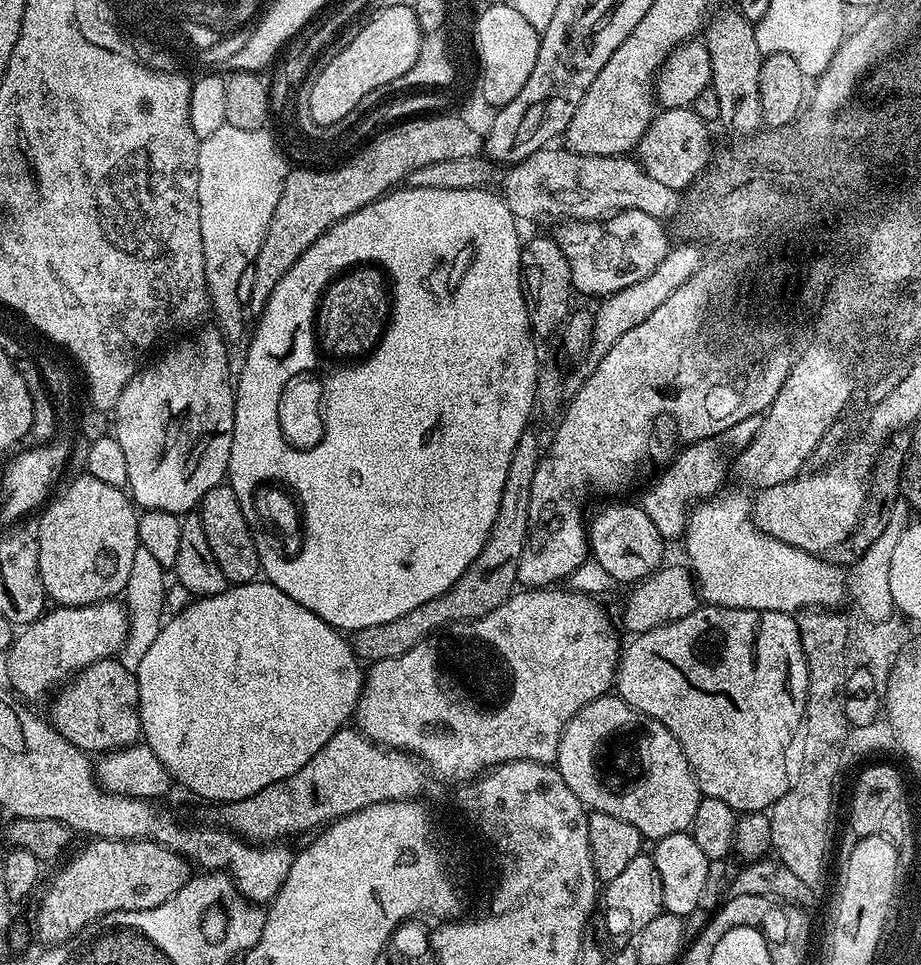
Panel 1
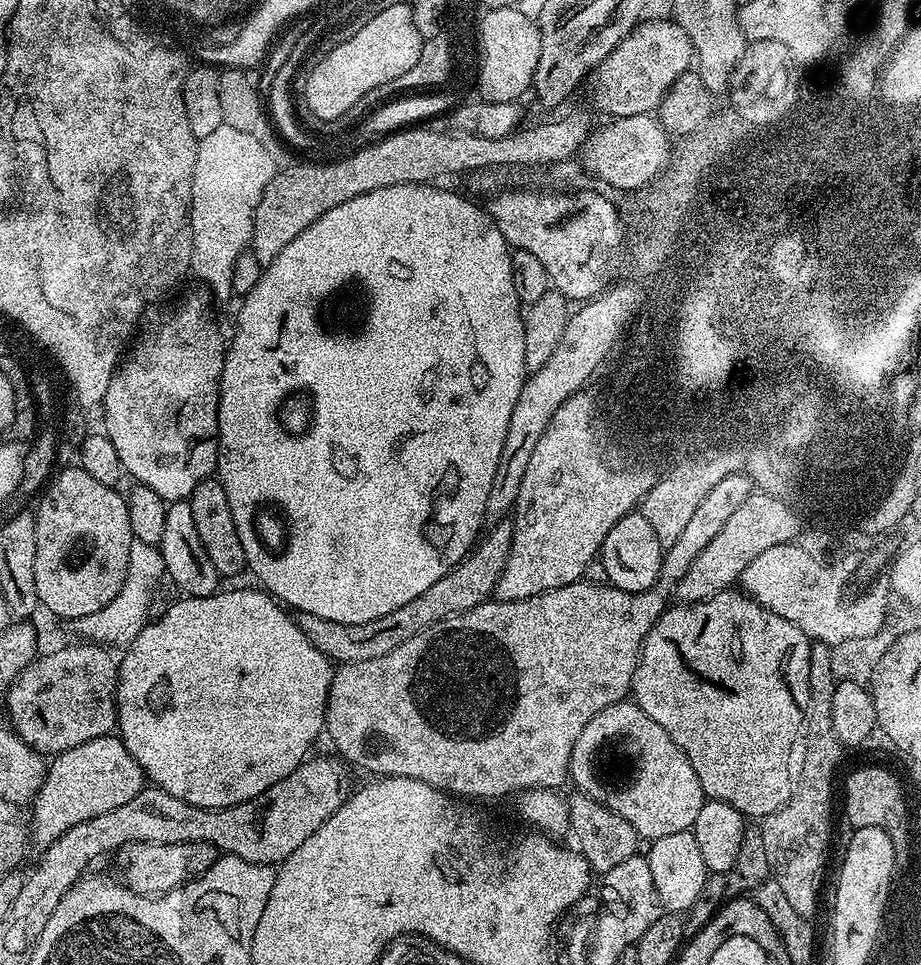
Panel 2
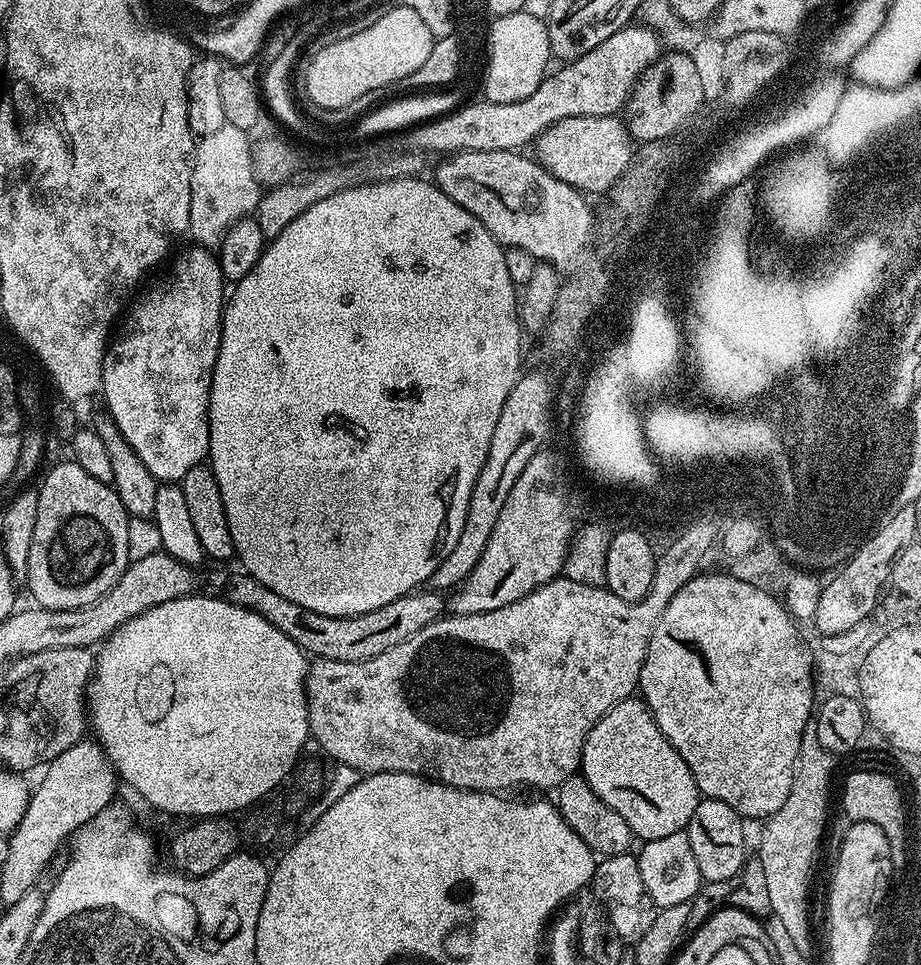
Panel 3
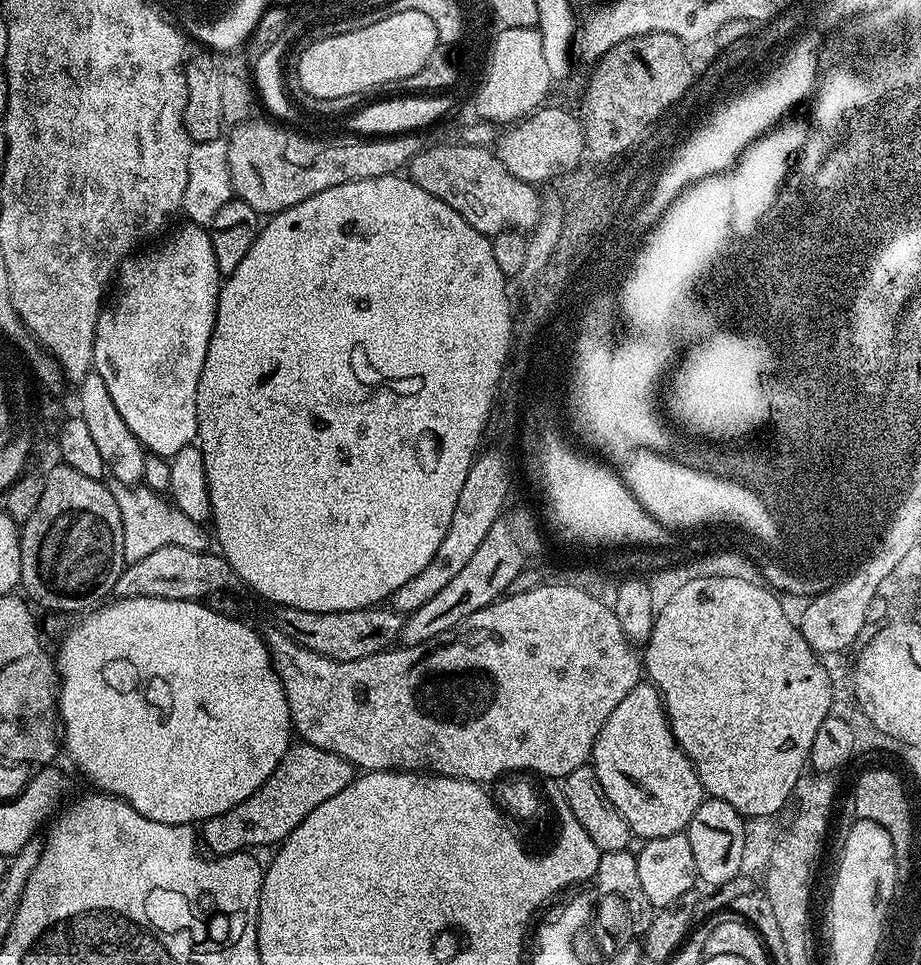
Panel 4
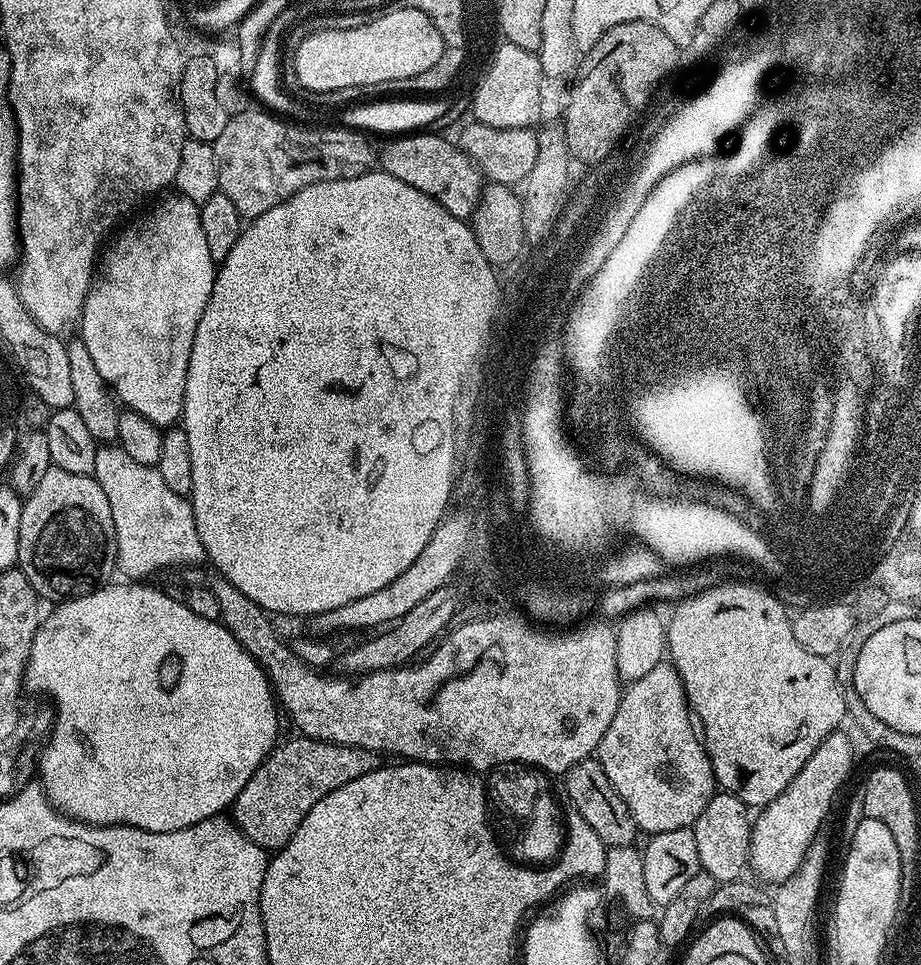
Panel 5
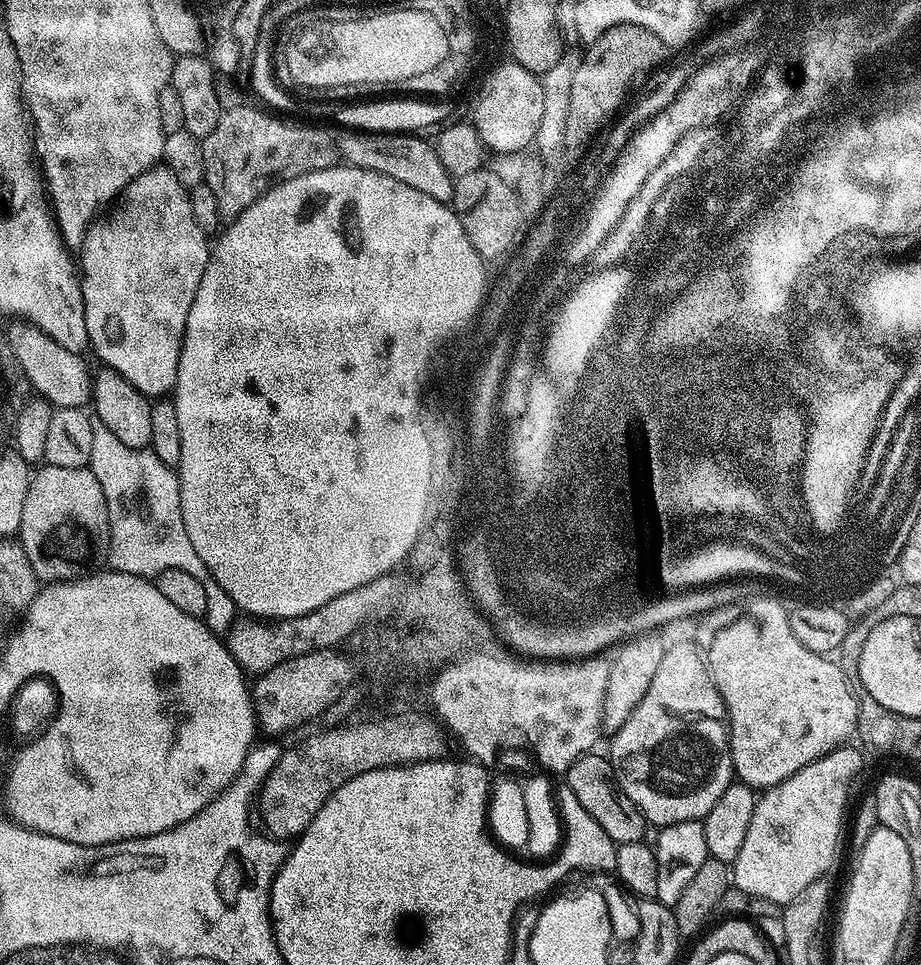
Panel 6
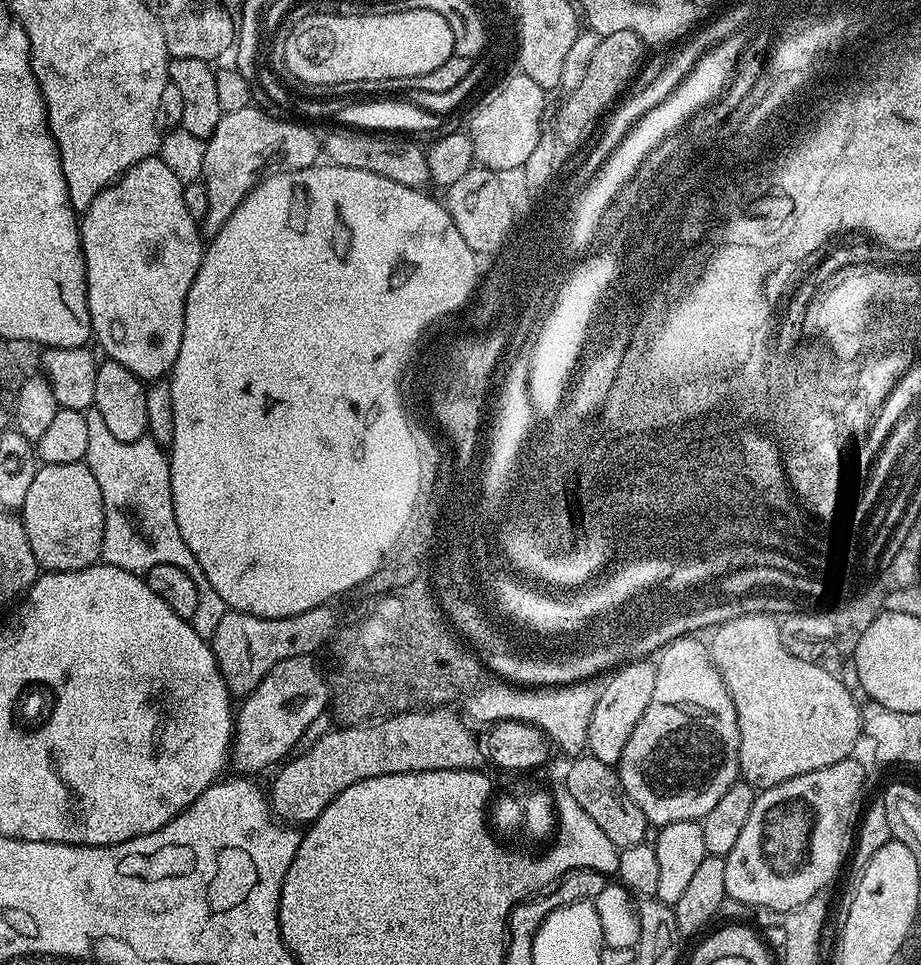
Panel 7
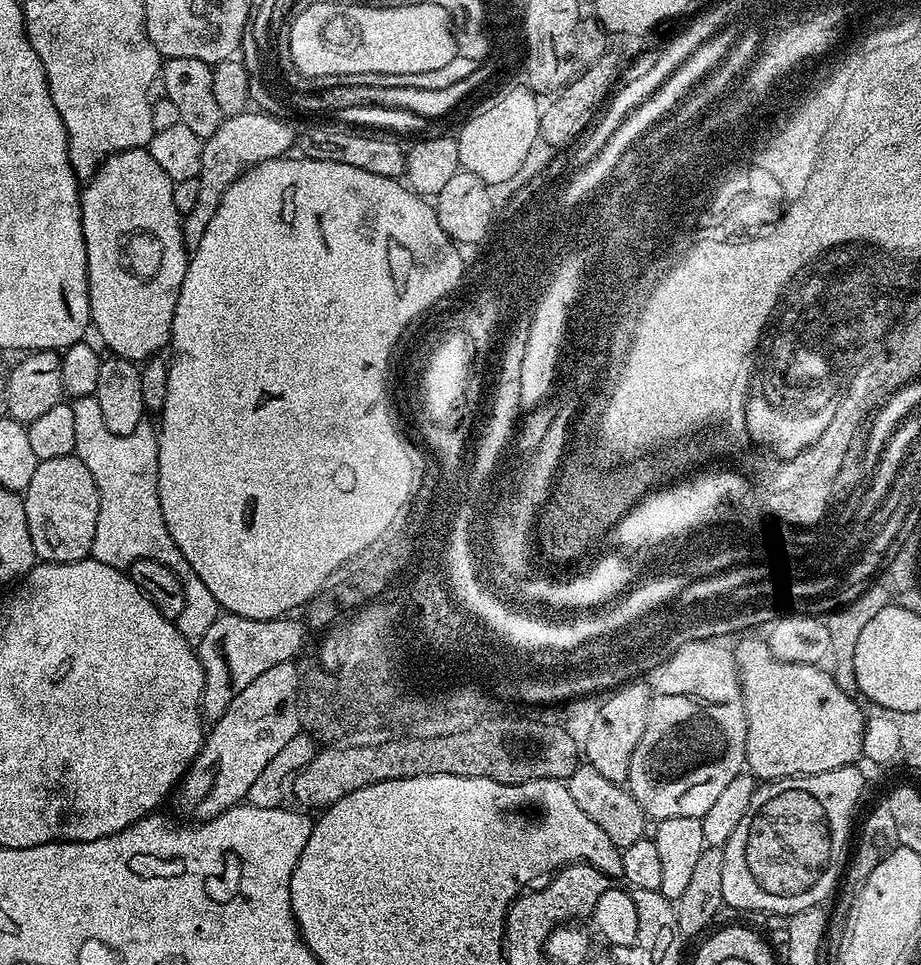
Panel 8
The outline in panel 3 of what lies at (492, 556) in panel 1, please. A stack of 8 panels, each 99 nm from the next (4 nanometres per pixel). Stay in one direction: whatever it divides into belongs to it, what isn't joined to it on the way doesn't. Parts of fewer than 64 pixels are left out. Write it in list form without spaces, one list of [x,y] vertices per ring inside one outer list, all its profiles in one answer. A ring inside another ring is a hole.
[[[237,570],[225,582],[222,596],[234,606],[242,606],[246,610],[254,610],[254,614],[262,614],[262,618],[266,618],[270,626],[282,630],[282,634],[286,634],[286,638],[290,638],[290,642],[297,644],[309,657],[334,662],[362,662],[366,658],[383,654],[385,650],[390,650],[390,646],[406,642],[406,638],[418,634],[418,630],[441,619],[446,608],[446,600],[441,593],[435,590],[417,590],[402,598],[394,598],[394,602],[366,614],[327,616],[314,610],[306,610],[306,606],[298,606],[298,602],[282,598],[282,594],[274,594],[270,586],[262,586],[258,578],[243,570]]]

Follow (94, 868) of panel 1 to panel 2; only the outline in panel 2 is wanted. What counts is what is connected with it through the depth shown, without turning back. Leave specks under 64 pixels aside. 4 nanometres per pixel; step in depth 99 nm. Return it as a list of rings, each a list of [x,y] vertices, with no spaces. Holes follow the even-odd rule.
[[[182,842],[181,844],[125,844],[115,853],[120,863],[123,883],[139,896],[162,896],[164,893],[183,888],[191,880],[197,880],[218,859],[217,849],[206,842]]]

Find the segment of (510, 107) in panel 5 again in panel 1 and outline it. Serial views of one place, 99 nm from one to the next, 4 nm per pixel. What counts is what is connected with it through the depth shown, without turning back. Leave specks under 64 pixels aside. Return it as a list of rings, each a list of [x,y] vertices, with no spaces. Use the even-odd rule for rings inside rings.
[[[515,3],[492,4],[479,9],[475,17],[471,33],[476,41],[481,42],[481,55],[484,60],[484,83],[478,88],[479,94],[484,95],[493,109],[499,110],[503,104],[518,98],[522,86],[530,79],[534,70],[534,62],[538,62],[538,46],[541,33],[522,14],[518,14]]]

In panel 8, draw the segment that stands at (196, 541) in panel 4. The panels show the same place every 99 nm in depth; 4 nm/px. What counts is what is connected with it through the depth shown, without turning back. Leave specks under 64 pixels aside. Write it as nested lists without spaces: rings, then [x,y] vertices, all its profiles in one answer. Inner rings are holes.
[[[95,395],[77,396],[71,401],[74,410],[74,440],[76,442],[75,455],[94,474],[94,482],[98,486],[100,495],[100,509],[98,510],[98,526],[94,530],[94,546],[91,559],[102,562],[111,568],[127,570],[130,565],[139,560],[153,560],[162,562],[162,566],[170,566],[174,574],[182,582],[184,591],[184,609],[182,614],[174,621],[176,628],[188,639],[189,642],[198,642],[214,626],[214,622],[222,615],[220,603],[210,594],[206,582],[194,574],[194,570],[186,562],[182,550],[178,550],[178,542],[170,534],[166,522],[162,516],[160,494],[158,492],[158,450],[160,449],[160,437],[155,423],[151,419],[144,419],[134,430],[134,434],[110,434],[106,430],[106,421],[102,419],[102,409],[98,407]]]

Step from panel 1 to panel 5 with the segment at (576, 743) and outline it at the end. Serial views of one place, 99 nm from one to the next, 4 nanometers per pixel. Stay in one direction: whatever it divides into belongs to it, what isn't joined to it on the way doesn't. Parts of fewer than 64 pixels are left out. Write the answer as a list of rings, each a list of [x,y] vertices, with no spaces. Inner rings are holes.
[[[662,662],[658,666],[654,666],[654,670],[650,670],[650,674],[631,681],[623,689],[620,701],[618,702],[618,710],[614,714],[614,722],[610,722],[610,730],[606,730],[606,734],[602,734],[602,742],[598,749],[598,759],[602,770],[606,770],[606,778],[610,778],[610,783],[614,786],[614,790],[618,790],[618,798],[622,798],[622,802],[626,802],[626,806],[634,818],[637,829],[644,834],[691,828],[695,824],[698,814],[702,814],[702,810],[706,810],[706,802],[710,802],[710,798],[718,788],[716,775],[708,757],[708,751],[704,749],[701,733],[694,723],[694,713],[688,707],[688,695],[684,692],[684,683],[680,681],[680,673],[668,662]]]

